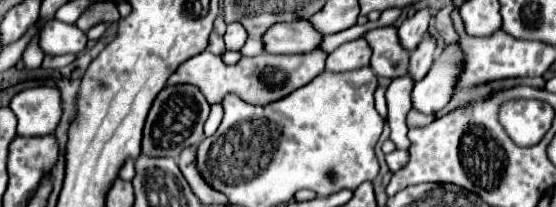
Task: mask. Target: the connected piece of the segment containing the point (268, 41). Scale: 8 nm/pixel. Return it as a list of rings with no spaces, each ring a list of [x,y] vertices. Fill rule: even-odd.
[[[293,21],[293,23],[279,23],[273,25],[265,35],[265,51],[277,53],[277,55],[299,55],[299,53],[311,53],[315,51],[323,35],[307,21]]]

